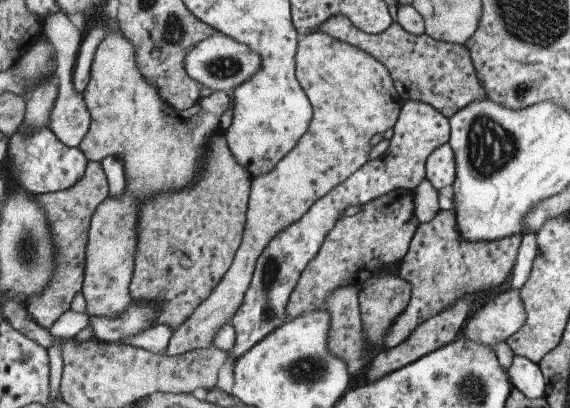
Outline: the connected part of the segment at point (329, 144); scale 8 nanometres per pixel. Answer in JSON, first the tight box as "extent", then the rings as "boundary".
{"extent":[165,32,402,356],"boundary":[[[318,32],[300,36],[295,55],[295,76],[302,90],[314,108],[310,126],[292,151],[271,172],[252,179],[250,198],[246,212],[246,226],[242,244],[234,256],[232,266],[220,284],[212,290],[212,294],[192,312],[188,320],[178,327],[171,337],[165,355],[182,356],[192,350],[213,347],[216,332],[231,323],[236,310],[244,302],[244,294],[252,282],[255,264],[264,253],[268,242],[290,224],[296,223],[318,200],[328,196],[329,192],[354,174],[364,163],[368,162],[368,154],[373,142],[380,134],[396,124],[402,100],[397,93],[394,81],[388,69],[371,54],[362,49],[332,38],[328,33]]]}

